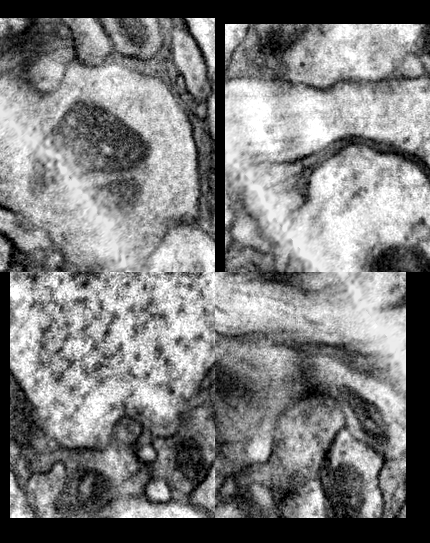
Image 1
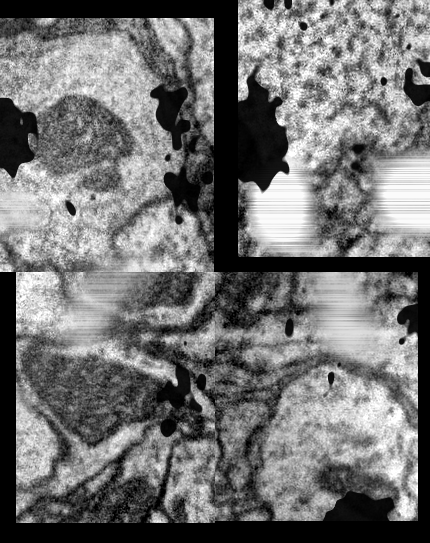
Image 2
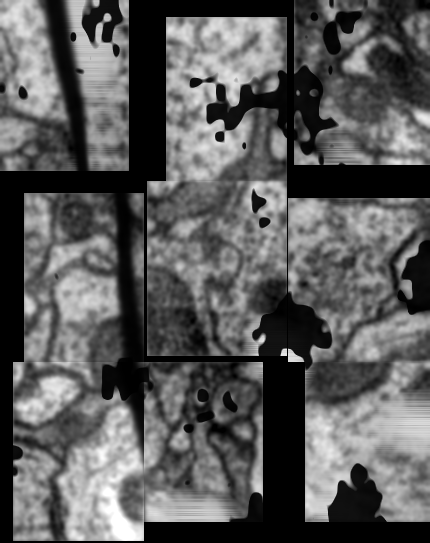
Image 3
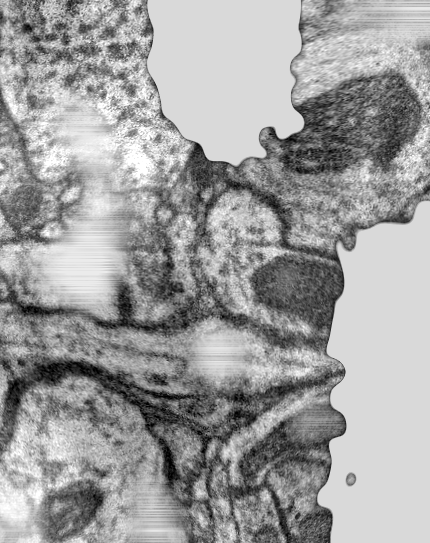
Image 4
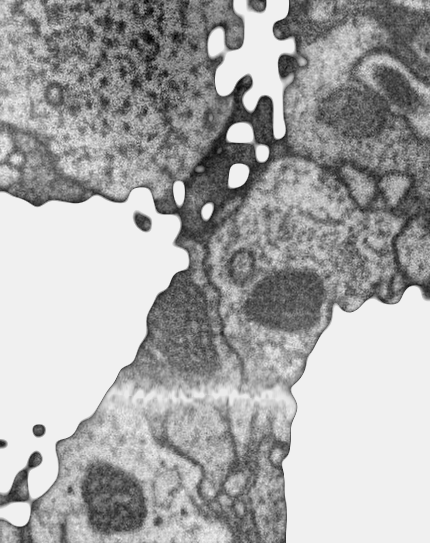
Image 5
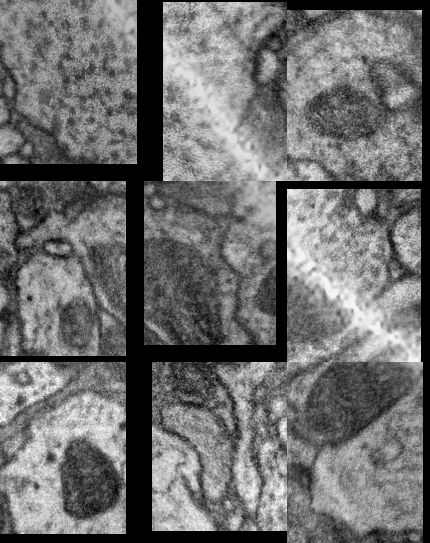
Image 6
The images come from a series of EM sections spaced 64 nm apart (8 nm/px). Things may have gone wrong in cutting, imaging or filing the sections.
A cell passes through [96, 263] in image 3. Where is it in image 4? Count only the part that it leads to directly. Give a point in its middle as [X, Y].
[52, 230]

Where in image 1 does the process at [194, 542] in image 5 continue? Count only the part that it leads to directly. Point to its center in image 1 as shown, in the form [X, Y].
[386, 253]

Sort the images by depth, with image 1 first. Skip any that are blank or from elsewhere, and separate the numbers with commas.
1, 4, 2, 6, 5, 3

